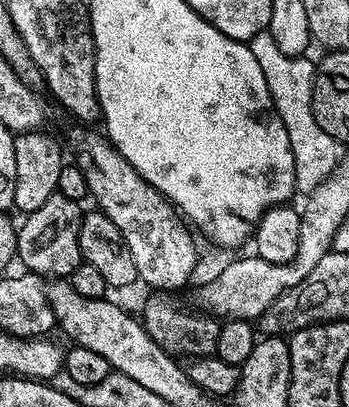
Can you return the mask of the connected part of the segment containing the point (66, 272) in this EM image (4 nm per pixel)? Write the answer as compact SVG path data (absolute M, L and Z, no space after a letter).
M55 193L38 207L38 211L27 214L18 225L16 234L16 256L19 264L27 272L35 273L44 279L68 279L82 263L78 231L82 209L66 195Z

